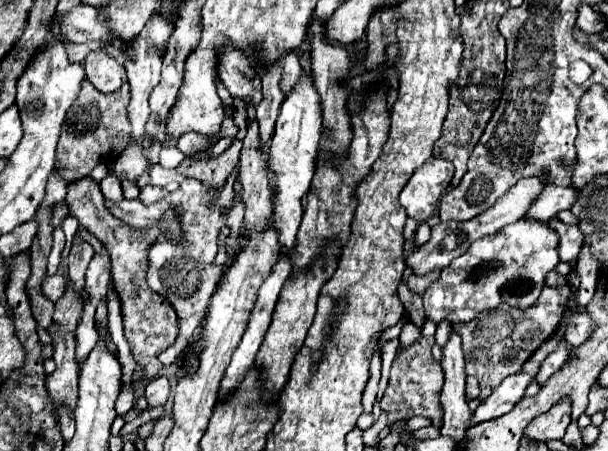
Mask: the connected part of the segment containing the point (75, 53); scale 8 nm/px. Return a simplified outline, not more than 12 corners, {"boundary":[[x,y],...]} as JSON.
{"boundary":[[98,42],[68,46],[72,62],[84,62],[86,54],[98,50]]}

